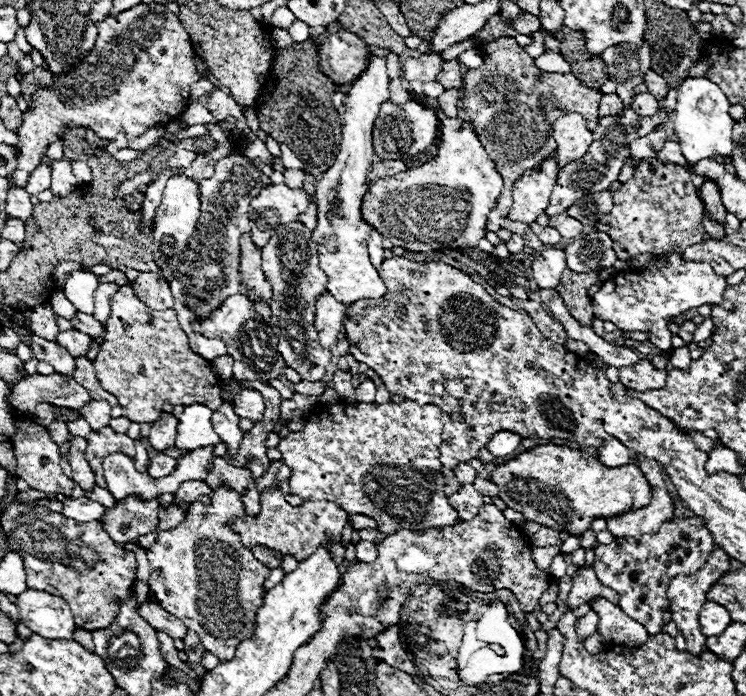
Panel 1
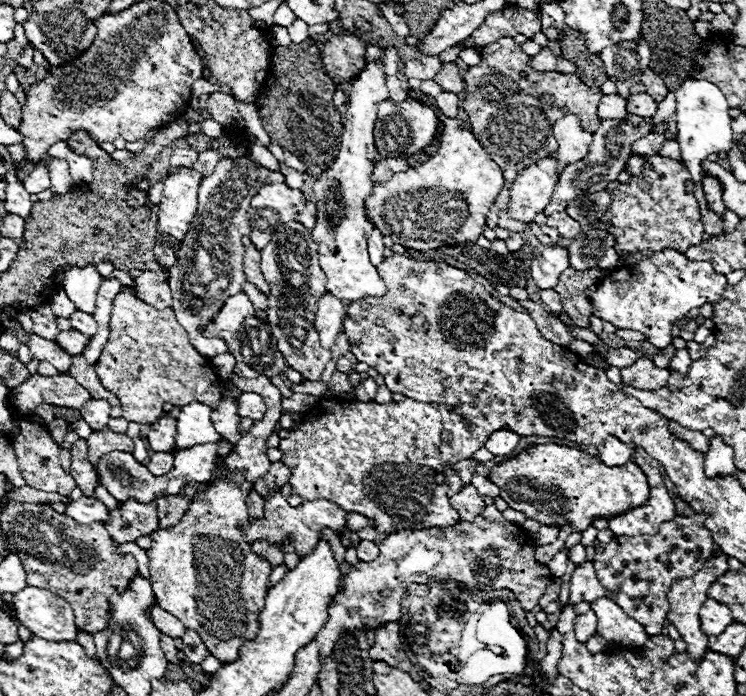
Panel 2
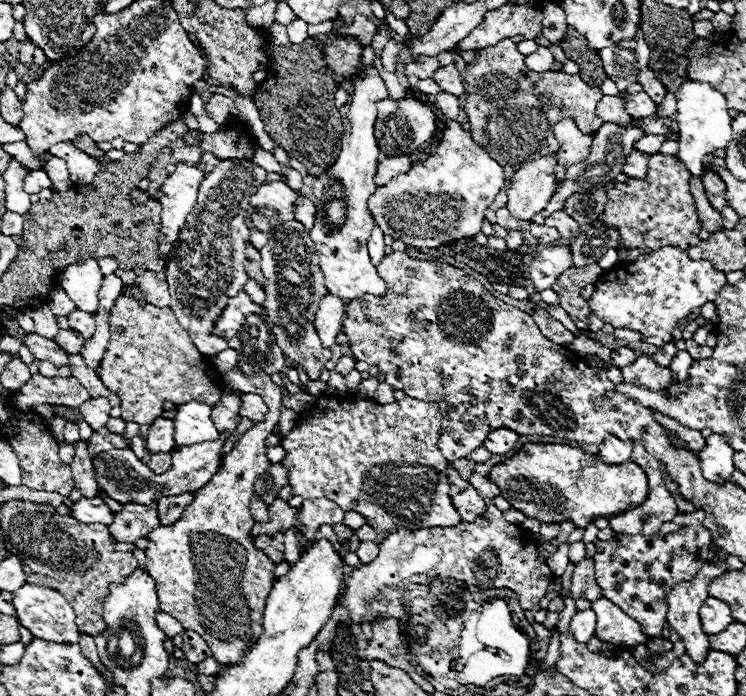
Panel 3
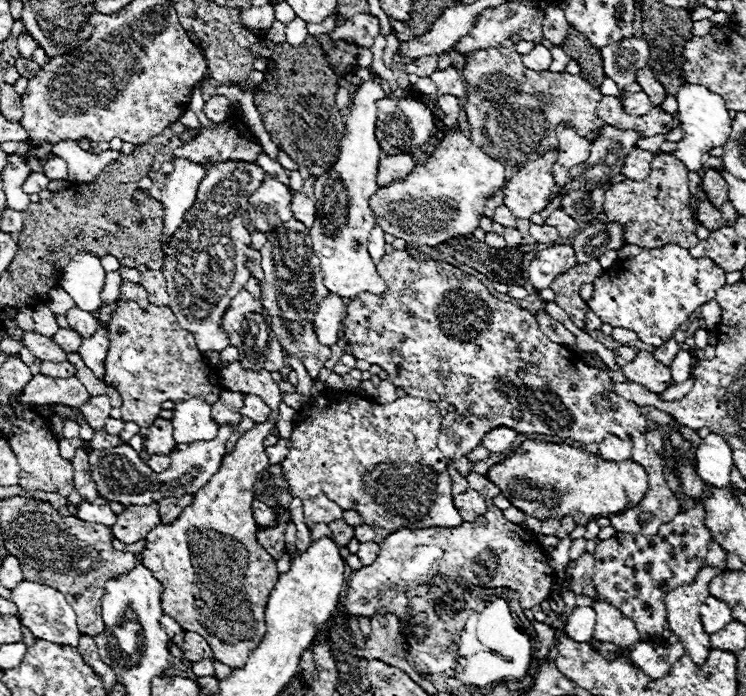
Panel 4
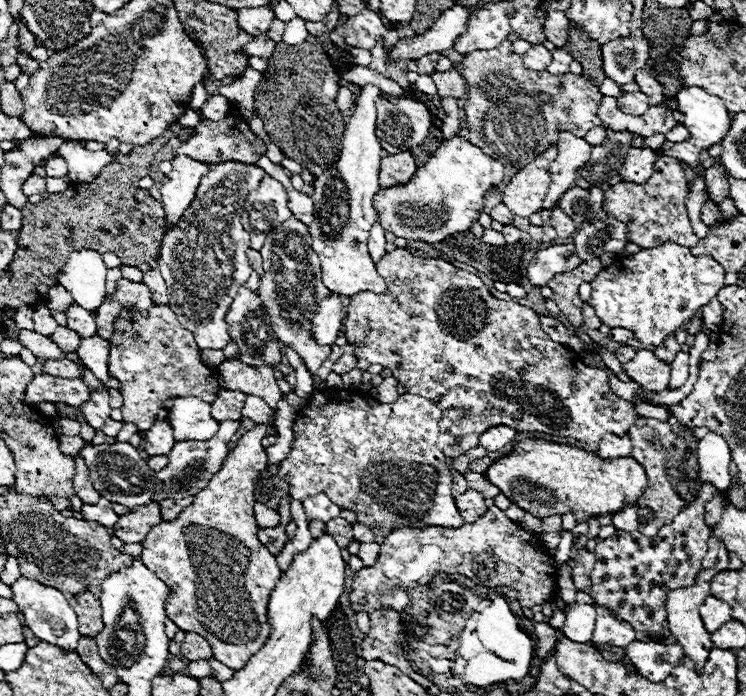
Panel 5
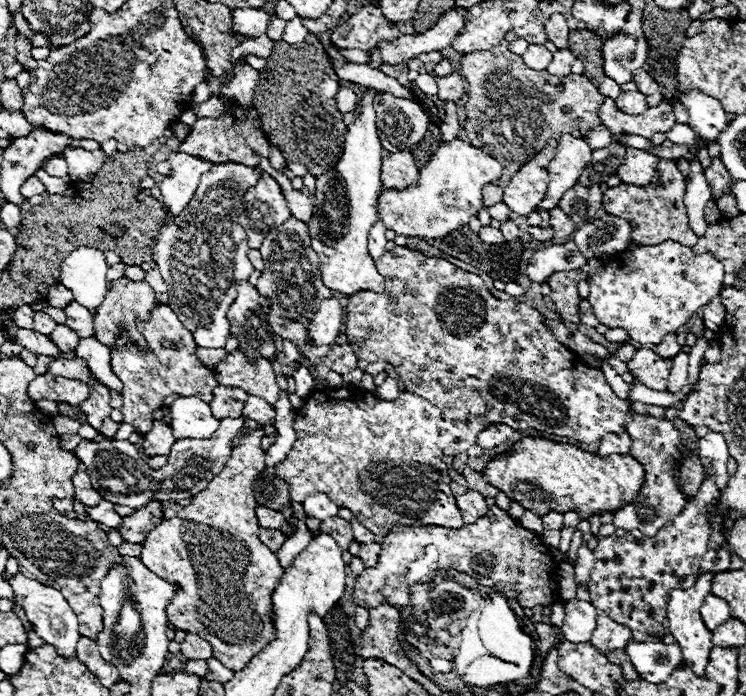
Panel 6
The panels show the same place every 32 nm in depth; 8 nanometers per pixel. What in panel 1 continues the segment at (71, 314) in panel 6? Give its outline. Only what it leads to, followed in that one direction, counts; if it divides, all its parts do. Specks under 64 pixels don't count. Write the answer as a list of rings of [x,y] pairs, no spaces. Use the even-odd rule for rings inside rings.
[[[76,312],[76,316],[72,318],[72,328],[96,338],[100,334],[100,322],[94,320],[94,316],[88,316],[84,312]]]

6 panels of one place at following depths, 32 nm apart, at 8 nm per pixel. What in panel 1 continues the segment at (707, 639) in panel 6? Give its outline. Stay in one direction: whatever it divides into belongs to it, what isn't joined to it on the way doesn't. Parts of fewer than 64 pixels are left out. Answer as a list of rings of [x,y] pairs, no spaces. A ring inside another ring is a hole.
[[[714,548],[714,552],[708,556],[708,560],[704,562],[704,566],[692,574],[692,576],[676,576],[672,580],[672,584],[668,586],[668,600],[670,600],[670,620],[678,626],[678,630],[682,632],[686,644],[688,644],[688,652],[692,656],[700,656],[704,650],[706,650],[706,636],[700,632],[700,620],[698,620],[698,614],[700,614],[700,608],[702,604],[706,602],[706,594],[708,594],[708,588],[712,584],[716,584],[716,580],[720,576],[724,576],[724,572],[730,570],[730,556],[720,550],[720,548]]]

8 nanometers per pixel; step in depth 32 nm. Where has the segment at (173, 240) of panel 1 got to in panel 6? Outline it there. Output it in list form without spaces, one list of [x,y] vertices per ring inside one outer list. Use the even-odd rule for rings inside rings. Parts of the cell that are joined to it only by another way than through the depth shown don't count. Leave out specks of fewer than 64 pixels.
[[[172,152],[168,154],[168,164],[172,166],[172,170],[170,176],[162,180],[160,192],[164,206],[170,208],[172,216],[178,216],[178,212],[182,212],[184,206],[192,200],[200,176],[208,172],[212,162],[184,152]]]

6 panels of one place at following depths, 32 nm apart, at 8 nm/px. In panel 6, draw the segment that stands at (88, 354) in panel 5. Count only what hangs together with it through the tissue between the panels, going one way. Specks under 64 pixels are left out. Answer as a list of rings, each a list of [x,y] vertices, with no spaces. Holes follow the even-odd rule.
[[[80,338],[78,346],[74,348],[74,354],[88,360],[96,378],[102,384],[106,384],[110,390],[114,390],[118,394],[122,392],[122,382],[112,372],[112,366],[110,366],[110,348],[108,346],[100,344],[96,338]]]

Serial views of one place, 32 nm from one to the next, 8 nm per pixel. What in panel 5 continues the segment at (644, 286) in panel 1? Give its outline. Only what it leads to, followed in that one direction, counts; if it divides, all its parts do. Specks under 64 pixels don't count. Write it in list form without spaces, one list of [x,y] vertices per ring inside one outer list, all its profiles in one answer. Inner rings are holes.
[[[666,242],[654,248],[642,248],[636,254],[616,254],[610,266],[606,266],[596,278],[590,282],[592,296],[588,304],[592,304],[596,316],[602,324],[610,328],[626,328],[630,330],[638,342],[650,346],[660,346],[668,334],[674,334],[682,324],[686,324],[694,312],[708,304],[718,290],[724,286],[724,268],[712,256],[692,256],[690,248],[684,248],[676,242]]]

